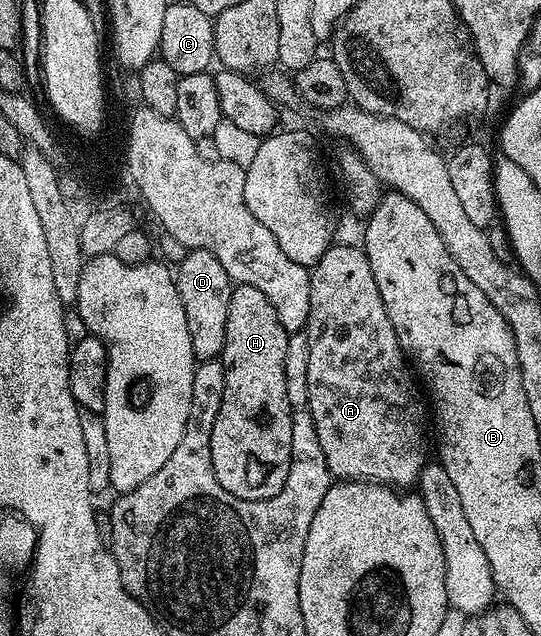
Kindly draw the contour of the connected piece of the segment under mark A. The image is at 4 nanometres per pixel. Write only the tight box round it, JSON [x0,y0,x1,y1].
[307,244,427,488]

